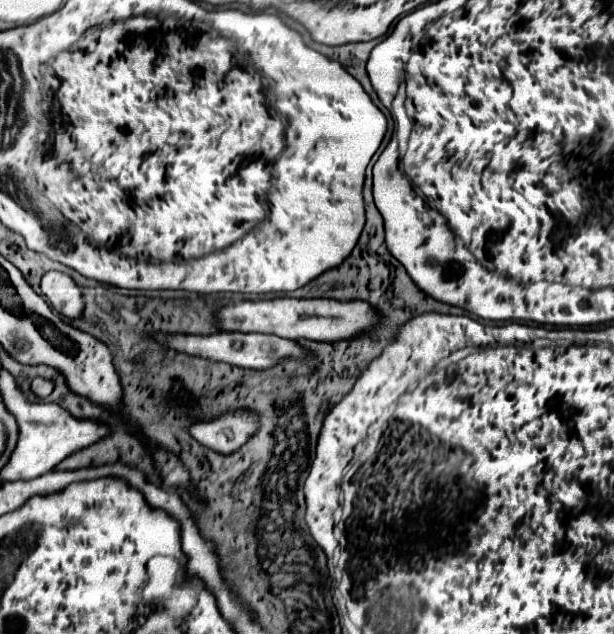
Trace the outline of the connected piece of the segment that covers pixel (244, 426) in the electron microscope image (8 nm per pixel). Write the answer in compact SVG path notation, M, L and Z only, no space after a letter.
M236 410L232 414L224 414L212 422L194 424L190 428L192 436L200 440L200 444L216 450L216 452L234 452L256 432L258 420L248 410Z

